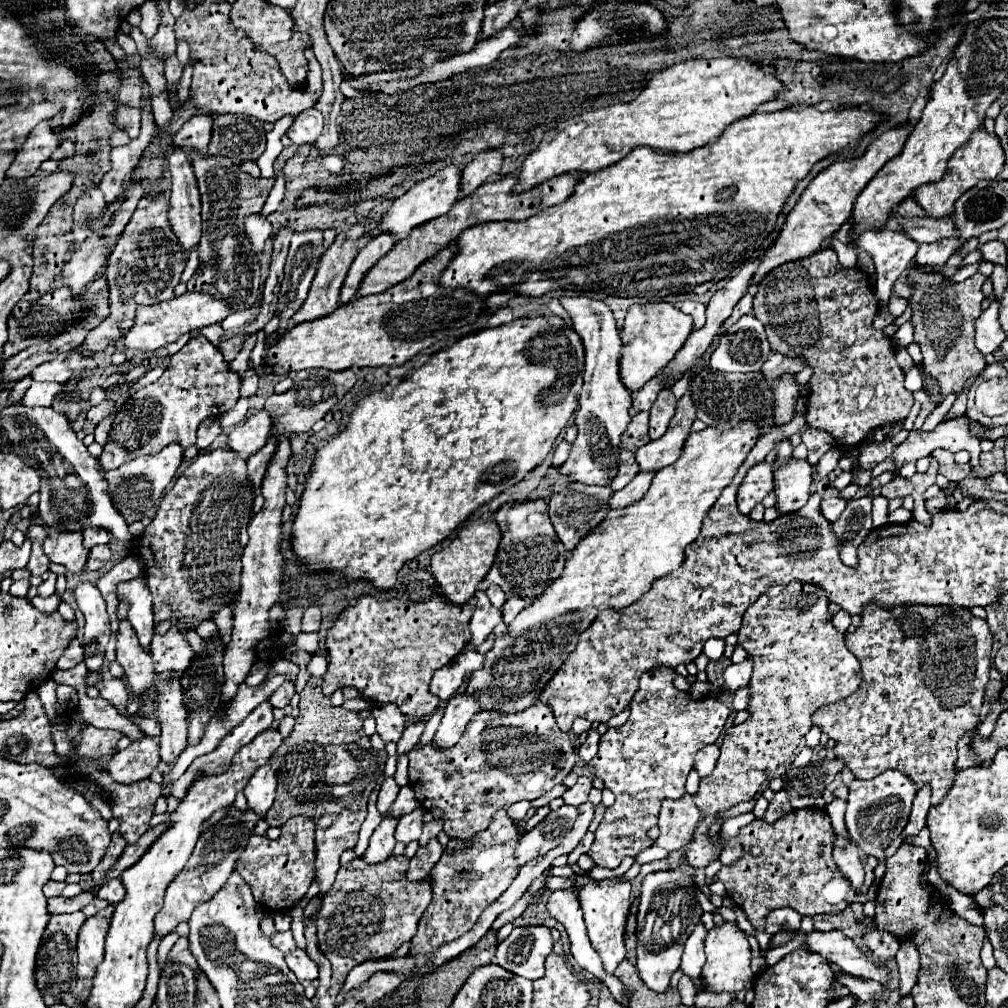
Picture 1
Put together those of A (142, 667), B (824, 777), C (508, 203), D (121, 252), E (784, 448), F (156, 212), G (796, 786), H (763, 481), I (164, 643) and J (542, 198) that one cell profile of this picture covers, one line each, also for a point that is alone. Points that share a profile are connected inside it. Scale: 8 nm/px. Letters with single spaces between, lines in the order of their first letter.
A
B G
C J
D F
E
H
I

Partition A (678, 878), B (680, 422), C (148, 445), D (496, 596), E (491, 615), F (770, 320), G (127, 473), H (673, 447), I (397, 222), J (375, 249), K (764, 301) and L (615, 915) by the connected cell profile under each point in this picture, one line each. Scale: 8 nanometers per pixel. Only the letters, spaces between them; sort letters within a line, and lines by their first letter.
A
B H
C
D
E
F K
G
I
J
L

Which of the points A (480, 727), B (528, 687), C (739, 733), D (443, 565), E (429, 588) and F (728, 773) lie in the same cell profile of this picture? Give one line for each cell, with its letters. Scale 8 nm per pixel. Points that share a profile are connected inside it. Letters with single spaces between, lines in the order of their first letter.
A
B
C F
D
E

